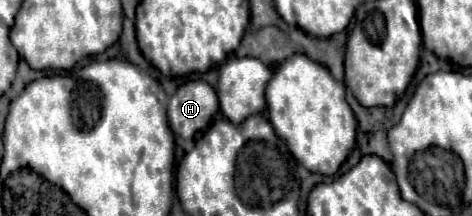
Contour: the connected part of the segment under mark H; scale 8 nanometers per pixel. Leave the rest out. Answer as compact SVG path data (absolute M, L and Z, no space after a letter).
M190 80L182 84L168 102L170 128L182 138L192 138L204 126L208 128L216 112L216 92L202 80Z

